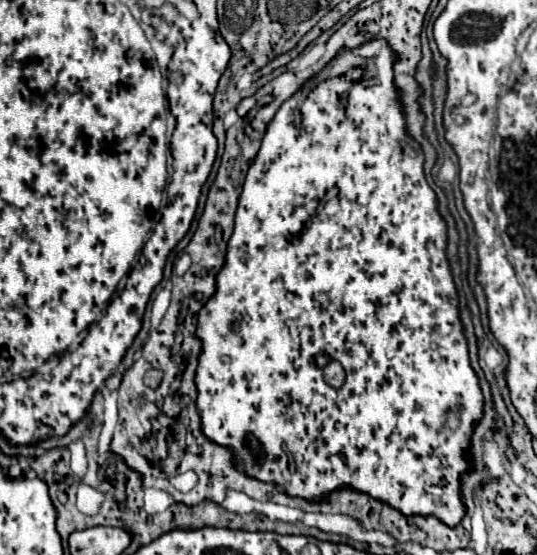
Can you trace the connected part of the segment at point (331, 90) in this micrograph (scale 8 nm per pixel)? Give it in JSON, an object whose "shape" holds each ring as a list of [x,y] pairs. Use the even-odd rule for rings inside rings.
{"shape":[[[373,39],[351,53],[365,59],[363,65],[353,67],[341,77],[319,81],[309,93],[307,89],[297,91],[279,107],[273,121],[267,125],[263,145],[243,183],[235,215],[235,233],[227,245],[227,261],[217,275],[217,291],[199,315],[197,337],[203,341],[203,353],[195,377],[199,393],[197,409],[201,413],[203,433],[211,441],[231,447],[235,465],[241,465],[249,477],[283,487],[287,495],[323,499],[339,487],[351,487],[389,503],[403,515],[433,515],[445,525],[455,527],[459,523],[459,507],[463,507],[459,497],[459,475],[469,469],[469,461],[463,453],[469,447],[473,423],[481,419],[483,395],[477,375],[469,365],[467,341],[457,309],[457,289],[445,259],[447,229],[437,211],[435,193],[423,175],[423,151],[405,133],[399,103],[401,93],[393,87],[395,53],[385,39]],[[329,361],[339,361],[347,373],[347,379],[339,389],[333,389],[323,381],[323,367]]]}

